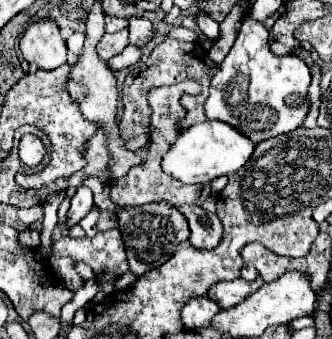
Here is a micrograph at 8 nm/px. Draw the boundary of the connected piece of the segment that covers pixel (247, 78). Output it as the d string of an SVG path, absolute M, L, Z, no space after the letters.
M246 16L234 46L210 82L204 112L208 120L228 122L258 144L302 126L310 112L310 82L312 76L306 62L294 54L274 56L264 24Z

